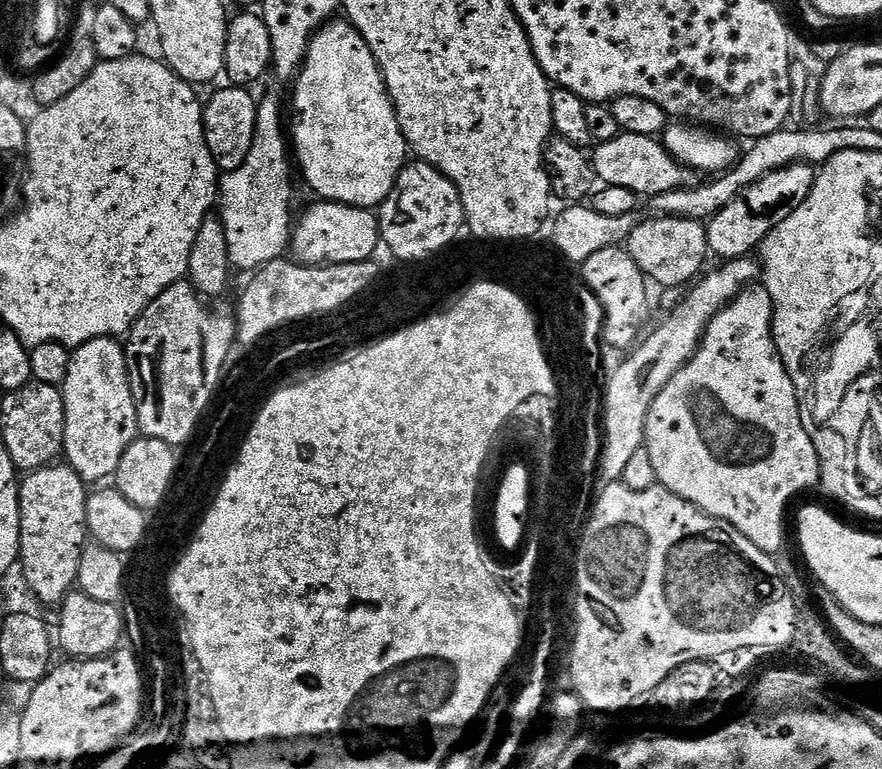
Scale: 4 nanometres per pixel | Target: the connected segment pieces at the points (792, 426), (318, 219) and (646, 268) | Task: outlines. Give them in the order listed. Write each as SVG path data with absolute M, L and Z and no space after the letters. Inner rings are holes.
M749 286L735 296L732 301L723 308L710 322L708 331L705 332L703 340L700 341L700 349L692 355L692 358L682 365L678 374L666 382L666 386L654 398L650 406L650 414L646 418L646 430L644 431L644 443L647 447L650 458L654 462L654 474L659 487L670 490L678 494L686 502L690 502L698 510L734 526L758 550L780 554L784 548L784 511L788 508L788 503L795 498L799 492L804 492L807 488L812 488L821 483L819 456L815 452L814 444L811 441L809 427L806 427L800 417L800 407L802 400L797 396L794 382L790 373L787 372L782 358L777 352L772 334L772 299L767 288L763 286Z
M315 202L304 212L304 217L298 219L291 233L291 251L296 251L295 259L302 265L329 265L340 263L362 262L372 260L376 255L376 247L381 247L380 228L377 213L367 208L351 208L348 204L333 204L331 202Z
M653 215L651 219L641 219L638 227L628 235L626 249L630 258L653 285L681 289L691 285L705 271L704 263L710 260L707 227L699 220L681 216Z

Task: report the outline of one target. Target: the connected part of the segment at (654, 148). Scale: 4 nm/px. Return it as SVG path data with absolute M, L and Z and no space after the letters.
M625 132L610 142L596 144L594 150L596 156L594 152L591 162L597 181L604 186L622 186L622 190L630 190L640 198L651 198L679 188L695 188L698 183L697 173L674 159L664 149L663 143L651 136Z

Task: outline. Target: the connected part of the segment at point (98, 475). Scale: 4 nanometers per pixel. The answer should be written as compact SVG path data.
M107 336L75 349L62 391L66 410L63 459L85 482L115 477L122 454L138 436L136 399L128 376L125 345Z

